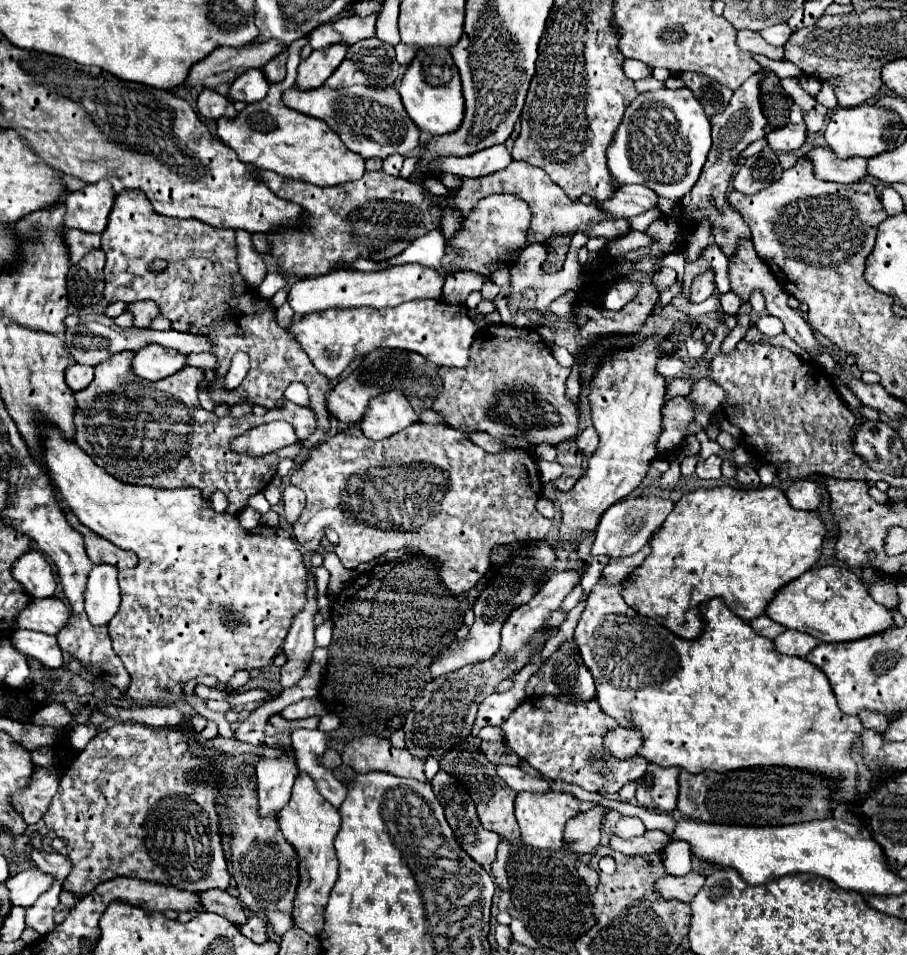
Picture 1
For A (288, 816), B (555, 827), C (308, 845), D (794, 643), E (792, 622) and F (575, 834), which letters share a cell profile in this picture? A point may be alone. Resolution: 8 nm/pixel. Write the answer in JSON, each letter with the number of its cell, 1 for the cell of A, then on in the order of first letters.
{"A":1,"B":2,"C":1,"D":3,"E":4,"F":5}

